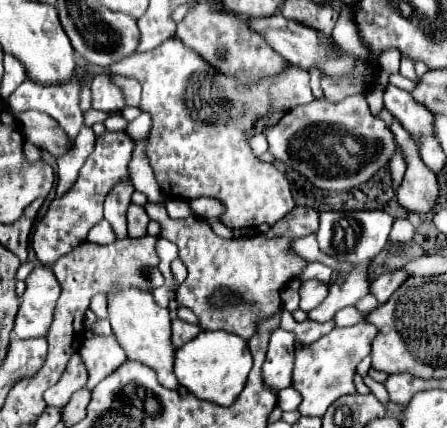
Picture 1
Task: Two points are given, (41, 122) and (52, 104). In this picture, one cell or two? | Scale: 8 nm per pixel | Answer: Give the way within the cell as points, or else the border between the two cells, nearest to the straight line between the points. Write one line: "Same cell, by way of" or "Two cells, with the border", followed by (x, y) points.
Two cells, with the border (16, 117), (20, 113), (29, 110), (47, 113), (50, 117), (56, 119), (60, 127), (66, 132), (68, 139), (72, 141)

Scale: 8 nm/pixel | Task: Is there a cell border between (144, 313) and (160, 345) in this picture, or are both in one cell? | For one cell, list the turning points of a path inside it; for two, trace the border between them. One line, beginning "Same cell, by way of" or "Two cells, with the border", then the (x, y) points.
Same cell, by way of (153, 345)

